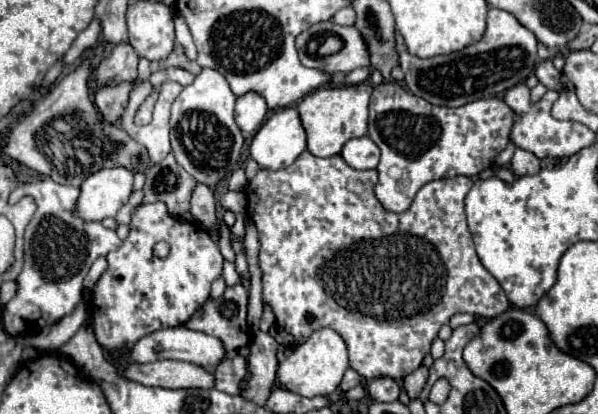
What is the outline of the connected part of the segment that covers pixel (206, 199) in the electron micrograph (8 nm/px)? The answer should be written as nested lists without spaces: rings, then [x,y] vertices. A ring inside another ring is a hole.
[[[197,185],[191,197],[191,215],[205,229],[215,229],[215,197],[209,187]]]

